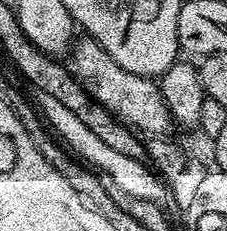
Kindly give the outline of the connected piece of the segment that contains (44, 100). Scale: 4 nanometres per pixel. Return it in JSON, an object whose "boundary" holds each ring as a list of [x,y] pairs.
{"boundary":[[[38,93],[36,99],[45,115],[43,115],[45,122],[48,125],[50,123],[78,154],[90,161],[93,168],[98,167],[104,171],[112,179],[111,184],[115,188],[135,195],[136,198],[147,199],[161,207],[166,205],[165,201],[171,200],[171,190],[167,182],[149,166],[140,164],[136,159],[131,159],[126,155],[118,154],[112,147],[107,146],[72,111],[68,110],[68,107],[62,106],[52,95]]]}

